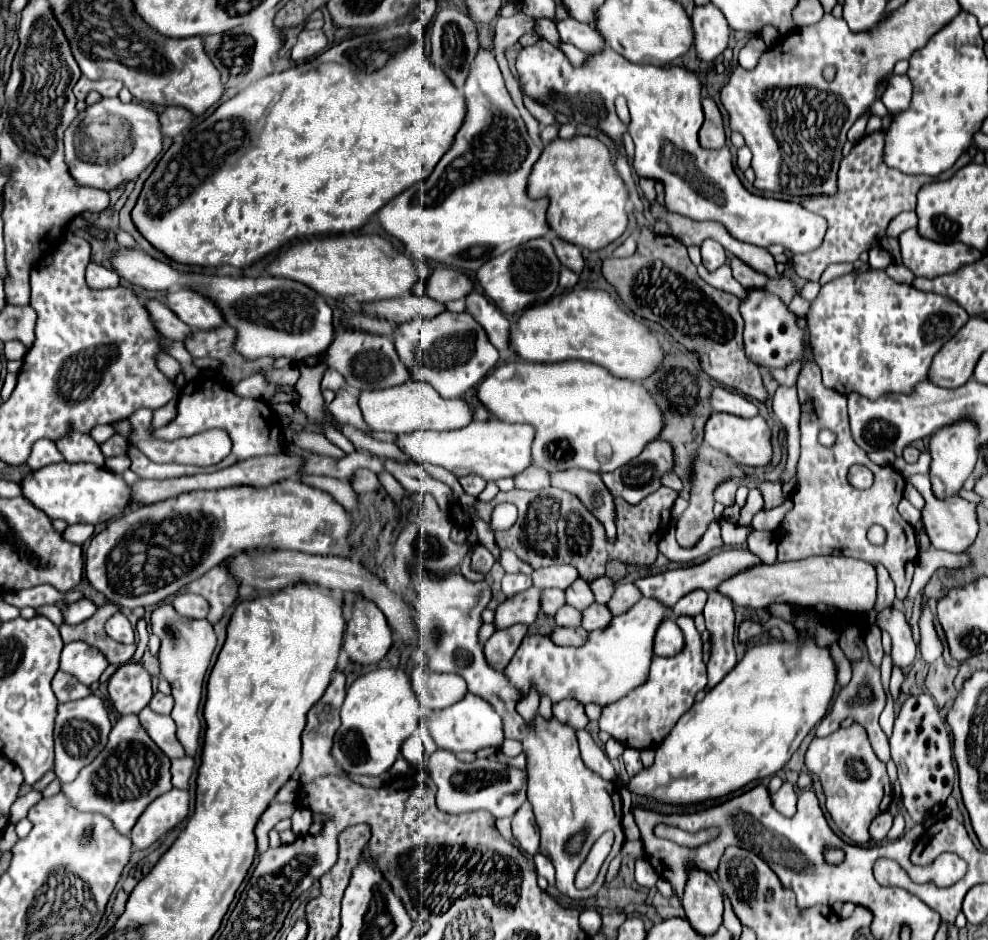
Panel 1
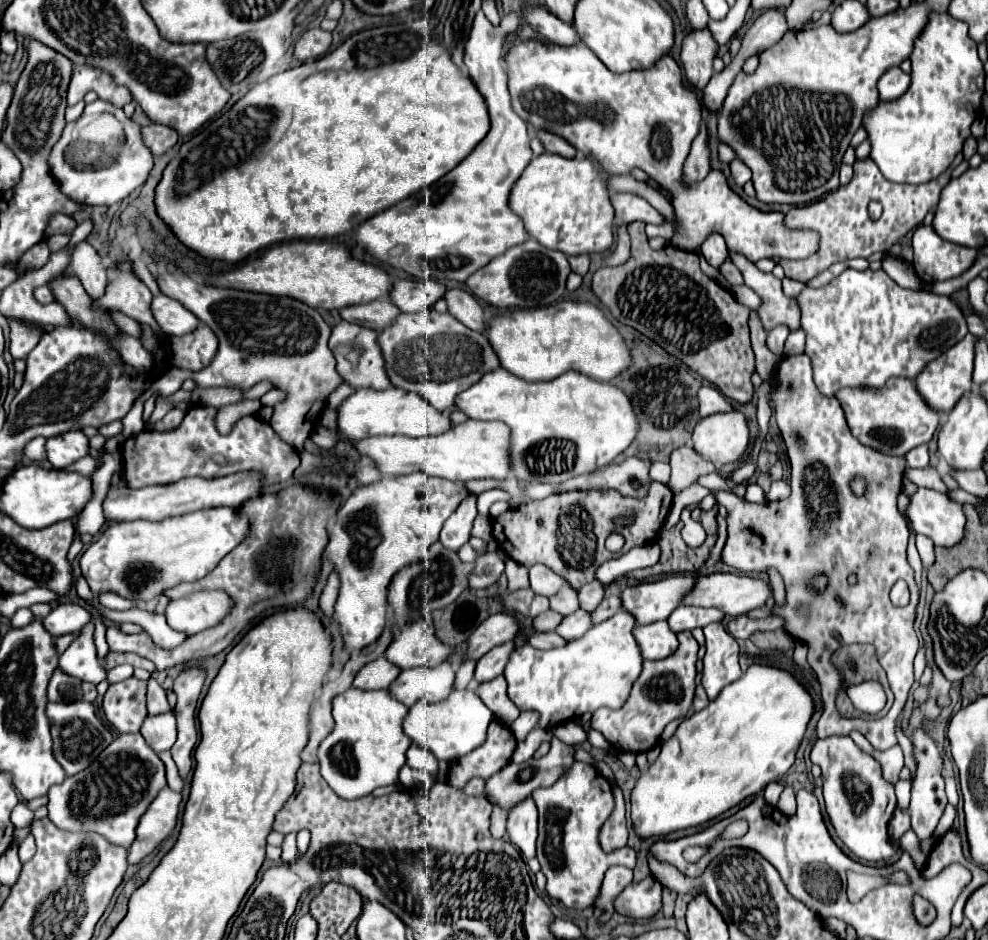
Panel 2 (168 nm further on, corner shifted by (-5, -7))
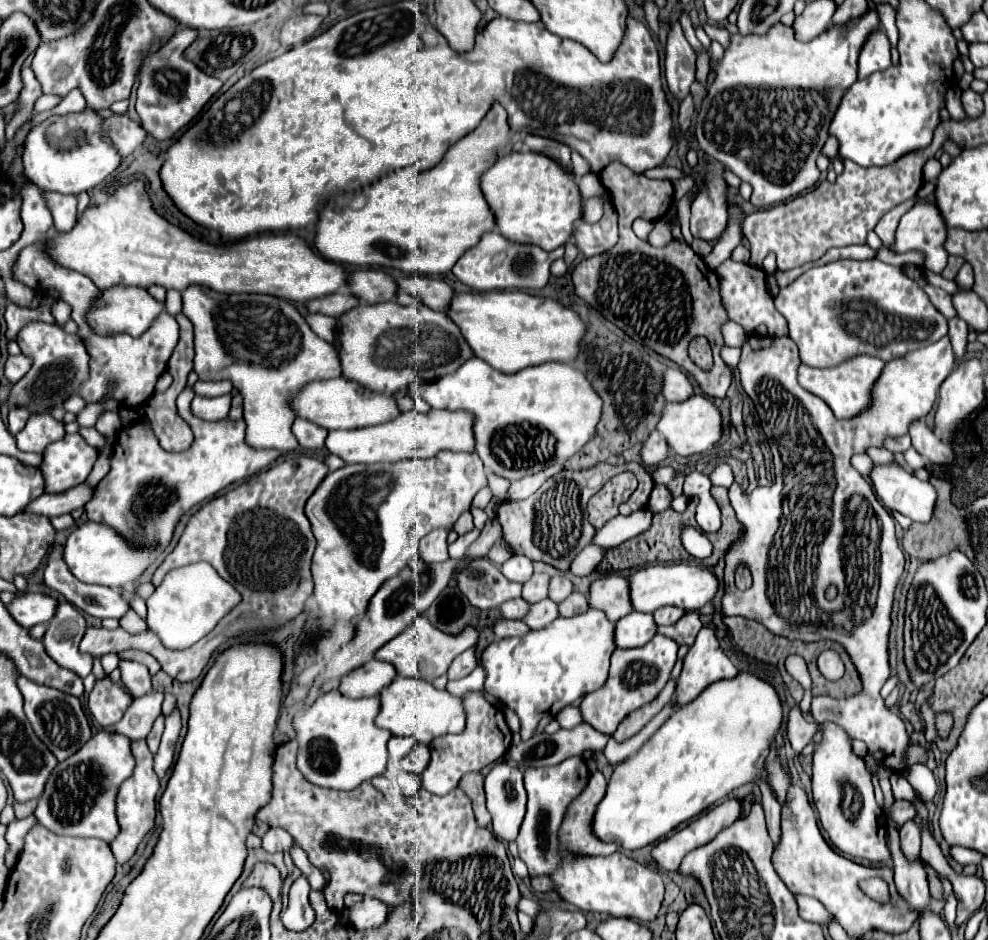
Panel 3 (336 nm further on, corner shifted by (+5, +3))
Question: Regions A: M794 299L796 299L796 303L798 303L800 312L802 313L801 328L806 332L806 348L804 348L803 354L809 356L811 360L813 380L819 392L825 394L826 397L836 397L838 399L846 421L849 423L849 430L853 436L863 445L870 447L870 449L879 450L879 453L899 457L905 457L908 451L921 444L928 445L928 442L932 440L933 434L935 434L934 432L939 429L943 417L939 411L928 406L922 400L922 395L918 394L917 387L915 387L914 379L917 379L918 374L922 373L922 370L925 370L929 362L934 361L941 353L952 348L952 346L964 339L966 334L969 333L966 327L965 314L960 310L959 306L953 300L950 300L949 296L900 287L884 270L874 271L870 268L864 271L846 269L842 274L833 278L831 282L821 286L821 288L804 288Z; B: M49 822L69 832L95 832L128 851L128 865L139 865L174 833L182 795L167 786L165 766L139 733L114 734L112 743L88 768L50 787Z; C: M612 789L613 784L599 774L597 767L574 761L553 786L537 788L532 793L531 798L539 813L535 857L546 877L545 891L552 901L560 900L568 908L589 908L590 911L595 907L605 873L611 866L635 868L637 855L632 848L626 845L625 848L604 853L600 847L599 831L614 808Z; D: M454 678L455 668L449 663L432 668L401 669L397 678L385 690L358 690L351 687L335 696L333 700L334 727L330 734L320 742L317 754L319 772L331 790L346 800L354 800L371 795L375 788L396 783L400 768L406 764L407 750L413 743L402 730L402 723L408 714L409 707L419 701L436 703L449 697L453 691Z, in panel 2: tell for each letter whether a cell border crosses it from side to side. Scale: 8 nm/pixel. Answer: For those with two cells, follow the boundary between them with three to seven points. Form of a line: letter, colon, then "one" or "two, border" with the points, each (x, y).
A: two, border (913, 381), (906, 377), (892, 376), (879, 388), (847, 387), (842, 388), (835, 396)
B: two, border (166, 784), (155, 795), (139, 817), (134, 831), (135, 837), (127, 849)
C: one
D: two, border (387, 689), (388, 693), (408, 707)

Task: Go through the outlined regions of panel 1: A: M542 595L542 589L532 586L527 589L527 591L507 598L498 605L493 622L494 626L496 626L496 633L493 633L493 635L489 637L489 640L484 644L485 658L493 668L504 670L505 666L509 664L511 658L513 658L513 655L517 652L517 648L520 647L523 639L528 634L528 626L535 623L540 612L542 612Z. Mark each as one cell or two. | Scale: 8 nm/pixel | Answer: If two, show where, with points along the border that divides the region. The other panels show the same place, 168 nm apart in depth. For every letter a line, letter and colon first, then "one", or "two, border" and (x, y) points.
A: two, border (527, 626), (523, 622), (516, 622), (496, 630)

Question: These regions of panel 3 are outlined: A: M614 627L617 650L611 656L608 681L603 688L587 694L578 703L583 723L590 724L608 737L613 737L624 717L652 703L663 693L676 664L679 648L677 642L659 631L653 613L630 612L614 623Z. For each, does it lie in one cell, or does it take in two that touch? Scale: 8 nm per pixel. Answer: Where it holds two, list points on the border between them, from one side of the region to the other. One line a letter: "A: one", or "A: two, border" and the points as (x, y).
A: two, border (658, 630), (643, 645), (617, 648)

